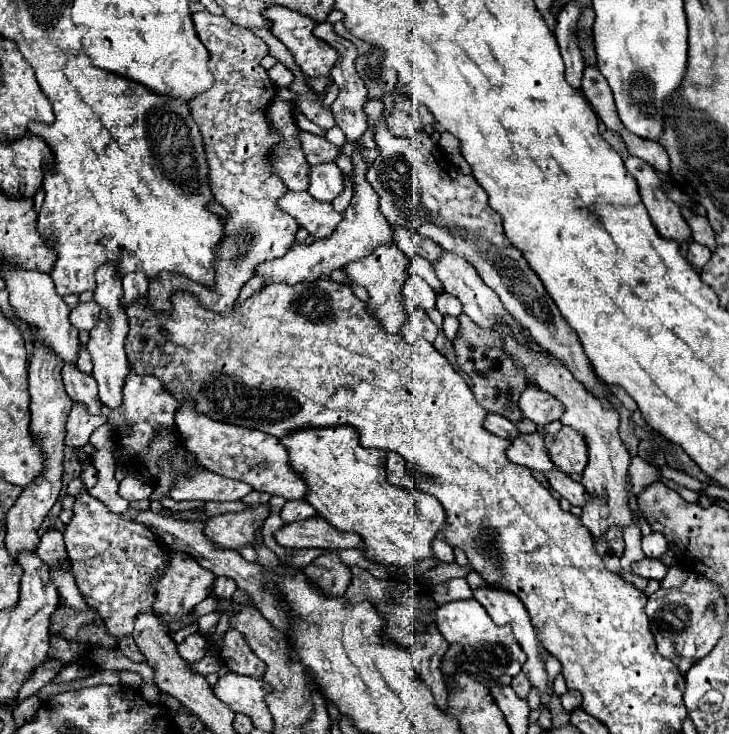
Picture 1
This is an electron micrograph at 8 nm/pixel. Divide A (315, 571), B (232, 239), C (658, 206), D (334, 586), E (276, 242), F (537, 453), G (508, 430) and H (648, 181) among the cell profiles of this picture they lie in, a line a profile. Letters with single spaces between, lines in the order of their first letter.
A D
B E
C H
F
G

